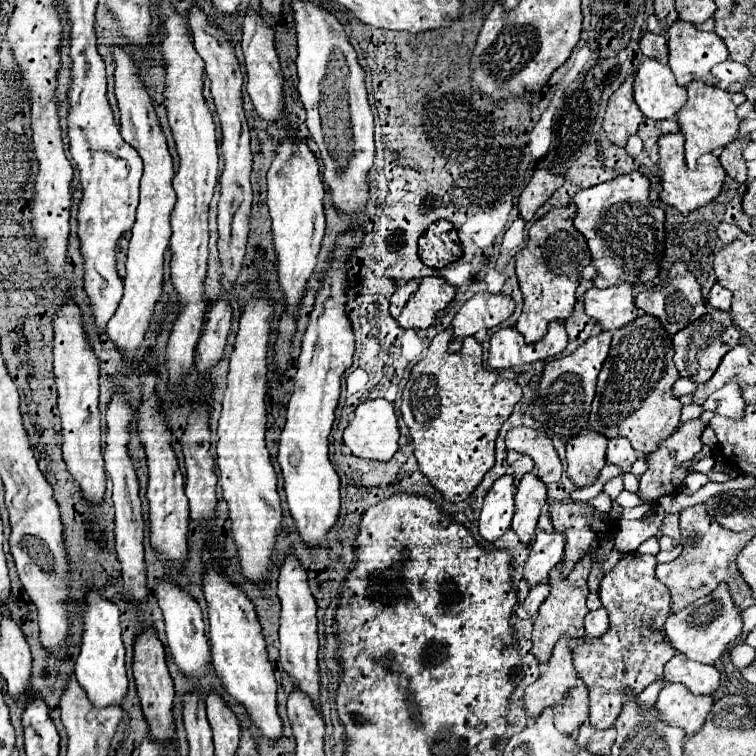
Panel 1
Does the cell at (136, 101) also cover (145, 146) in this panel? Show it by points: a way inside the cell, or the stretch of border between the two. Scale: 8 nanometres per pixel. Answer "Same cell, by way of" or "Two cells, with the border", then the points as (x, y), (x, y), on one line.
Same cell, by way of (142, 124)

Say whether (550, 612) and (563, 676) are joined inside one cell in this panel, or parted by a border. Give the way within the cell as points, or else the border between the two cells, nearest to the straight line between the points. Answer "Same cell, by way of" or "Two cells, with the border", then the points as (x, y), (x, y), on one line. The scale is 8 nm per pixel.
Two cells, with the border (543, 667), (551, 659), (552, 651), (555, 647), (555, 644), (558, 644), (558, 641), (562, 639), (563, 636), (571, 637), (578, 641)

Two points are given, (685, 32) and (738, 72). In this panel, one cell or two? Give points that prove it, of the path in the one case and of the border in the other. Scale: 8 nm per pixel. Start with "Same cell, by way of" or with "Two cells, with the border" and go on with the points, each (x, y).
Two cells, with the border (717, 85), (717, 79), (716, 76), (712, 75), (712, 69), (717, 64), (720, 64), (721, 62), (724, 62), (725, 60), (729, 59)

